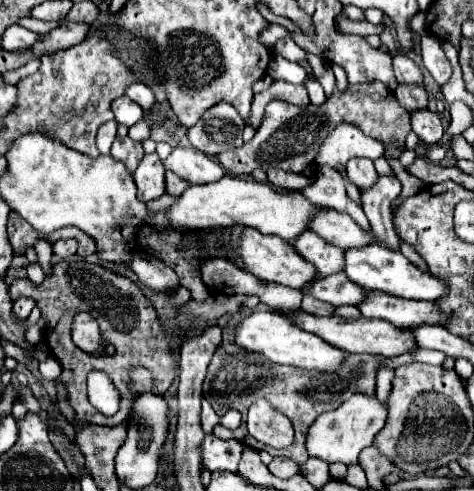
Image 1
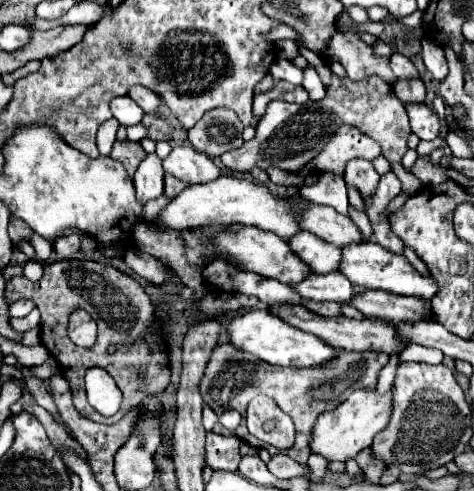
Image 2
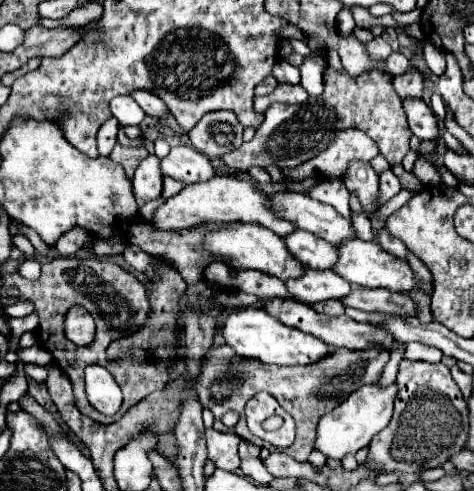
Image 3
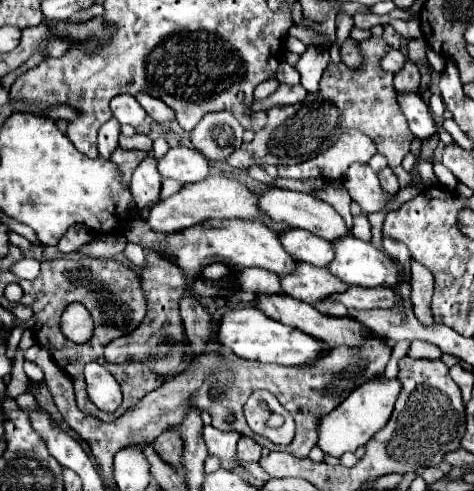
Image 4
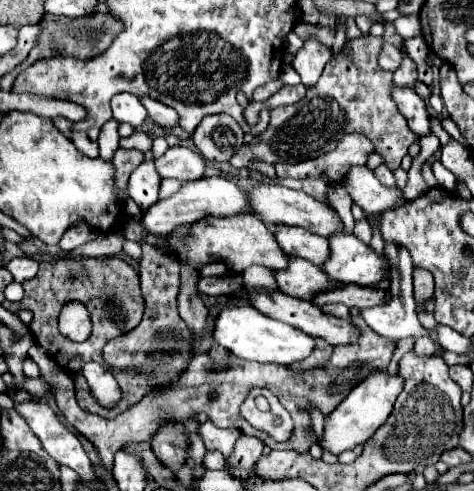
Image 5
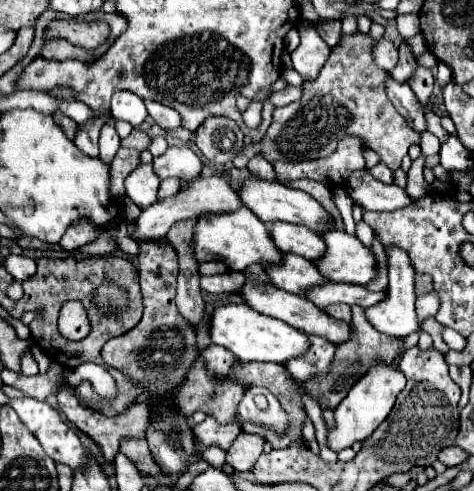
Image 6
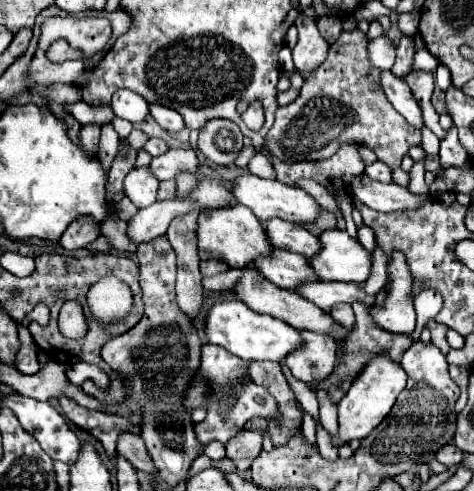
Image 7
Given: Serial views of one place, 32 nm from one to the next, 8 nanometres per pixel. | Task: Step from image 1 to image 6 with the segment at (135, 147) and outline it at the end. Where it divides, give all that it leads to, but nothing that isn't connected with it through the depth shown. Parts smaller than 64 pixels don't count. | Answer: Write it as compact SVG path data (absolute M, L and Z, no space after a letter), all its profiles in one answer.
M120 148L110 164L110 194L112 200L124 196L124 178L140 164L140 152L134 148Z

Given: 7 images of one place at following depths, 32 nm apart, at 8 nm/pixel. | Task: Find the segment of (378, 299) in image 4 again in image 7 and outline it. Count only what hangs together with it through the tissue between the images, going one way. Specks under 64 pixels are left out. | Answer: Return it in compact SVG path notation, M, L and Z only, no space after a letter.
M308 282L308 284L300 284L300 288L296 288L296 292L314 302L318 308L322 308L326 314L330 314L332 306L339 302L352 304L356 300L360 300L367 307L374 304L374 296L366 296L364 290L356 288L356 284L352 282Z

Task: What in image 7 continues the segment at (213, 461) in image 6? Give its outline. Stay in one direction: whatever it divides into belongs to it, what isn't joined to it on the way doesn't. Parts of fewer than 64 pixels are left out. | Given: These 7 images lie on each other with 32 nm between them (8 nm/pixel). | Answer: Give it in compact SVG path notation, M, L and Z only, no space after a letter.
M212 440L212 442L204 448L204 454L210 456L212 460L220 460L220 458L224 458L224 444Z

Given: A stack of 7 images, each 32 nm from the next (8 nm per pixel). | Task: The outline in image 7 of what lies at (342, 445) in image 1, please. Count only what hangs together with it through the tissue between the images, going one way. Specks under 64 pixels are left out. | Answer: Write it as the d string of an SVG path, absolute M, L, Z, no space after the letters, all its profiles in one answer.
M376 356L376 360L372 360L372 364L368 364L368 368L364 368L364 372L360 372L360 376L356 376L356 380L352 382L350 390L346 392L346 396L338 402L338 436L332 436L336 446L348 444L352 438L362 440L366 438L384 418L386 414L392 410L398 394L406 388L406 372L404 368L400 368L398 362L388 360L388 356Z

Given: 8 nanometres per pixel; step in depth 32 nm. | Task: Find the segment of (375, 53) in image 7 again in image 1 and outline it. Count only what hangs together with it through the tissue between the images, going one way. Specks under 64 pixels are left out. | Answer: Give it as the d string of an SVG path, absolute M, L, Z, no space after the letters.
M392 56L392 68L394 68L394 74L396 74L396 80L398 82L406 82L406 84L420 84L422 82L422 72L418 70L418 66L406 58L406 56Z

